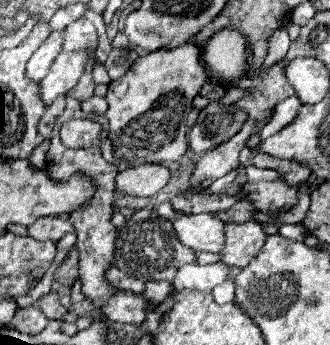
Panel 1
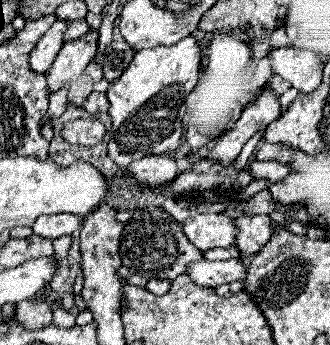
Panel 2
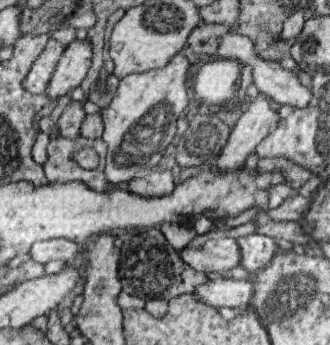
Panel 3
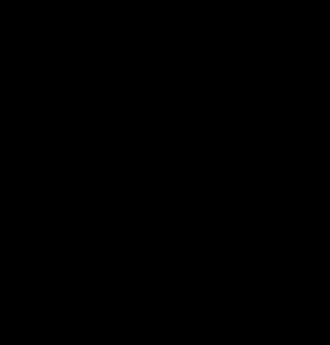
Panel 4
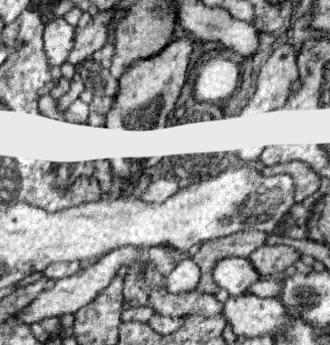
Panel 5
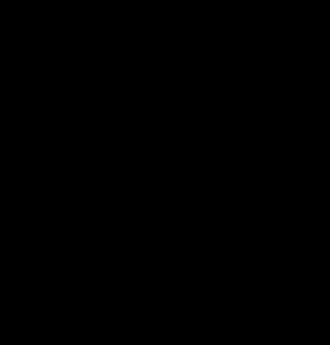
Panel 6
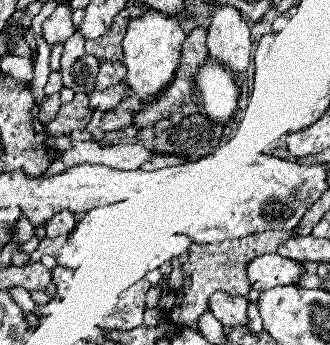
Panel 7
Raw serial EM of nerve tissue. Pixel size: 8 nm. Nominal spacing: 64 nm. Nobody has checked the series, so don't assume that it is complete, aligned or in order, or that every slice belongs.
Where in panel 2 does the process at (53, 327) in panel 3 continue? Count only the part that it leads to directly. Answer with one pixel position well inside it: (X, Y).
(63, 318)

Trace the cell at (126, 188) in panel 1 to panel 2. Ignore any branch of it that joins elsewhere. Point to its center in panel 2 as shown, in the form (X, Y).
(152, 171)

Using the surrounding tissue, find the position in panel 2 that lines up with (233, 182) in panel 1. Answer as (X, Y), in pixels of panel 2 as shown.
(233, 178)

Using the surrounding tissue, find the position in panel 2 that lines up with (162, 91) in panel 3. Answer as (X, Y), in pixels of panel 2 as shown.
(172, 68)

